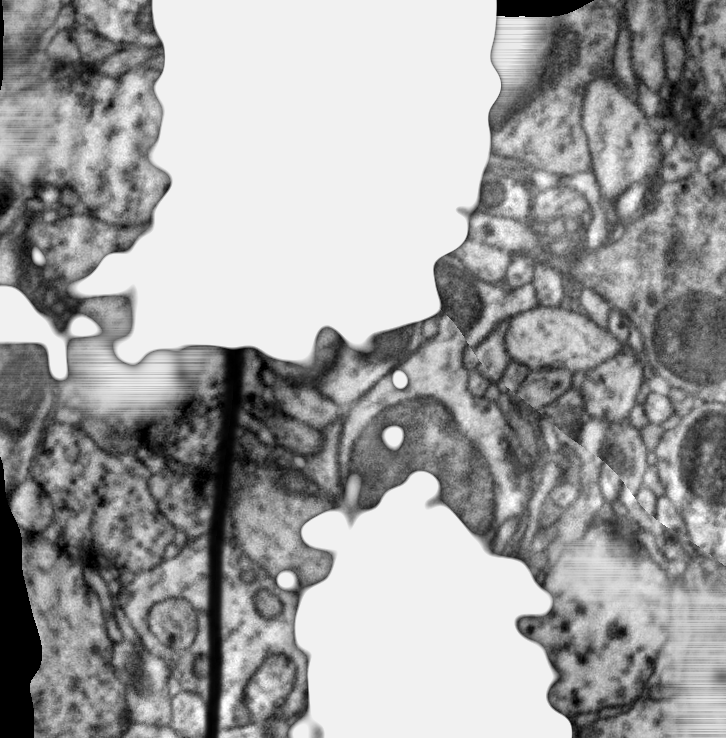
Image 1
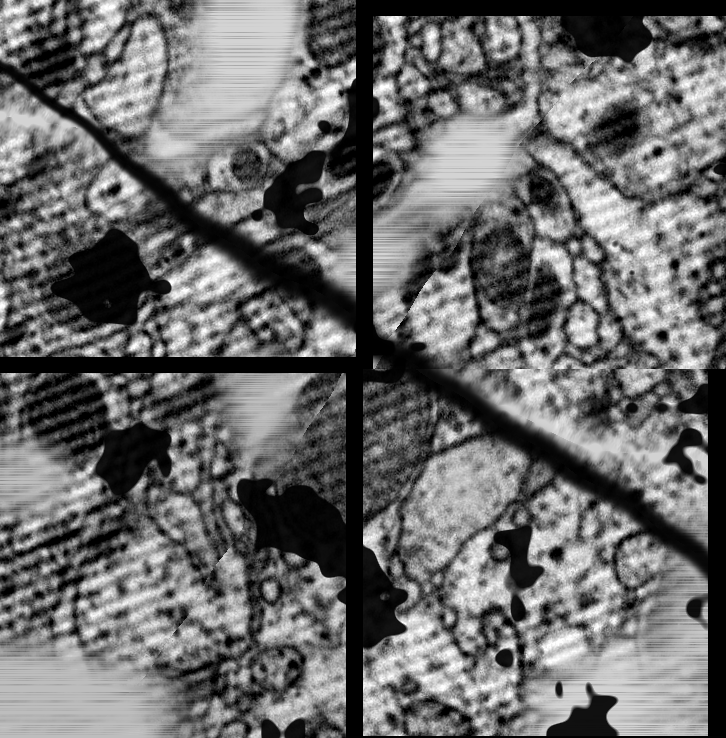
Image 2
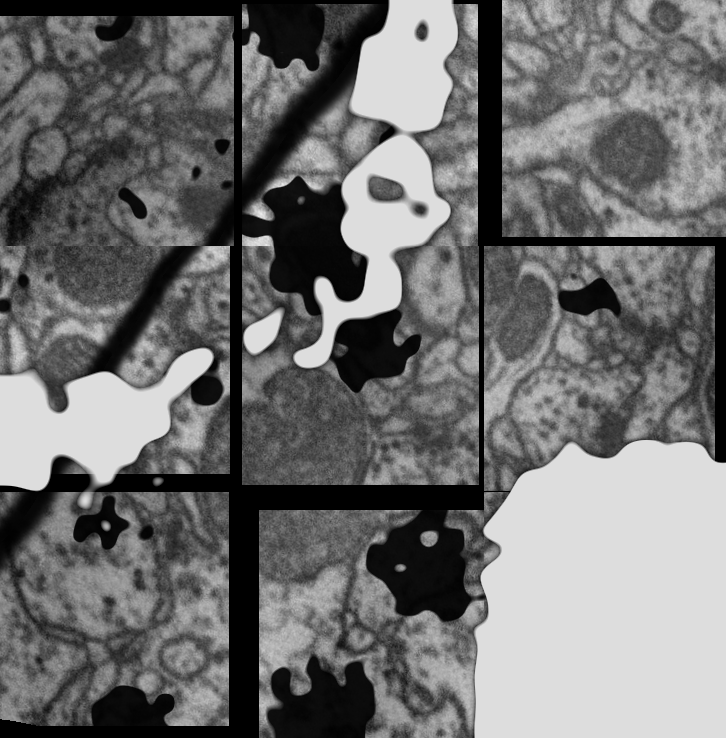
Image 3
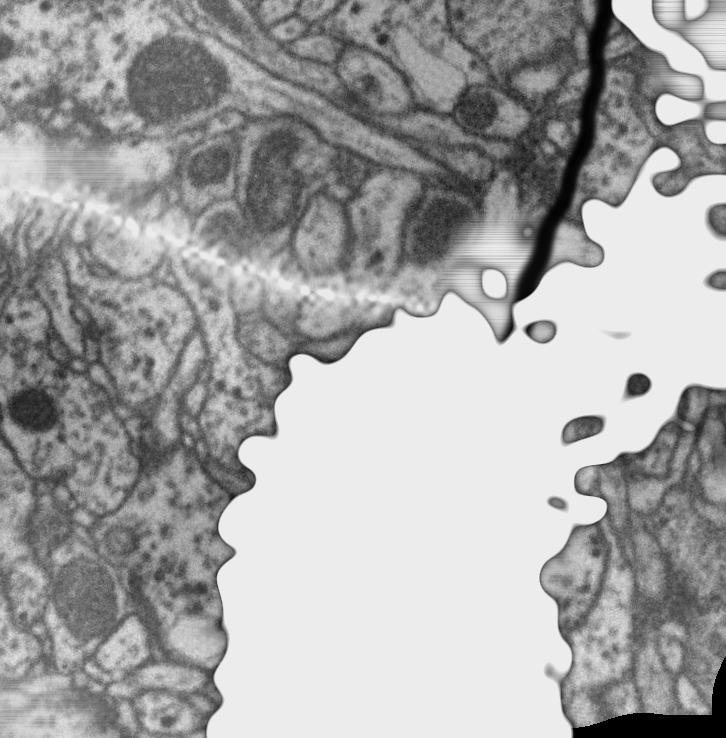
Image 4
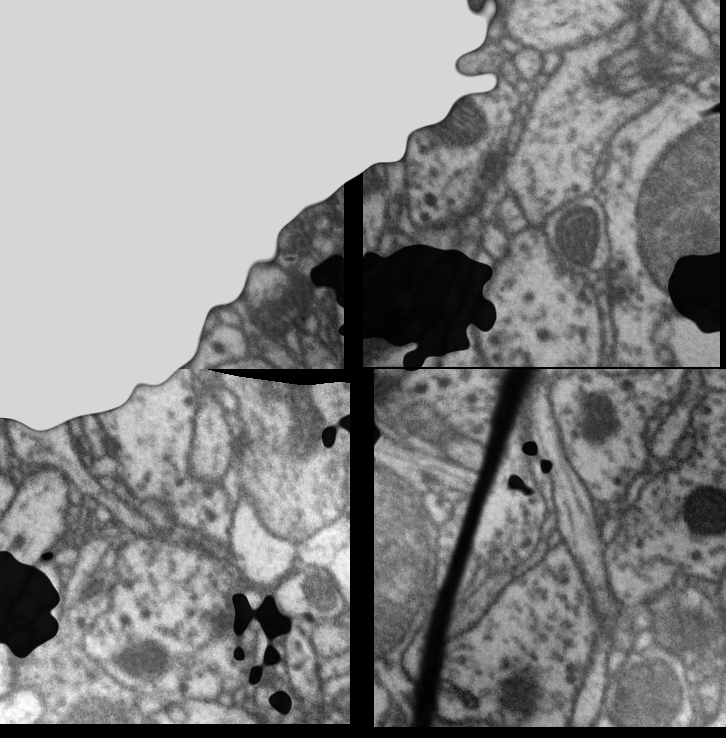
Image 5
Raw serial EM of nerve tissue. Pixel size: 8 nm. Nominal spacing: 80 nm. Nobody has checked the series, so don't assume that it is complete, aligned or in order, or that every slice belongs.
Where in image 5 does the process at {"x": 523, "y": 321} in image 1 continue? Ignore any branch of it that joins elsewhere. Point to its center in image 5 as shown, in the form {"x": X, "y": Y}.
{"x": 583, "y": 9}

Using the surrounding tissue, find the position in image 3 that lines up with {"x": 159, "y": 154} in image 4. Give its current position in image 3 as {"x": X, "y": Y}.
{"x": 629, "y": 226}

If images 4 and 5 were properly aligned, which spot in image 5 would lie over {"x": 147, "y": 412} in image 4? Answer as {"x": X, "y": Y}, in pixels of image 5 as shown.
{"x": 594, "y": 502}

